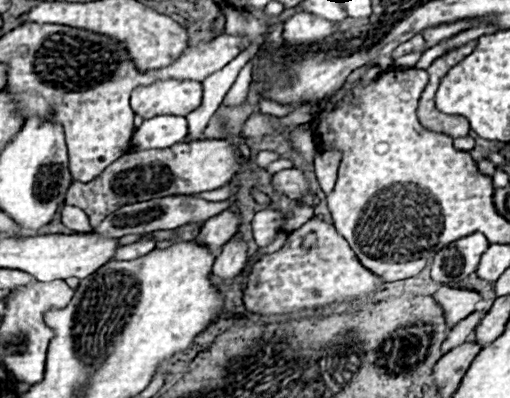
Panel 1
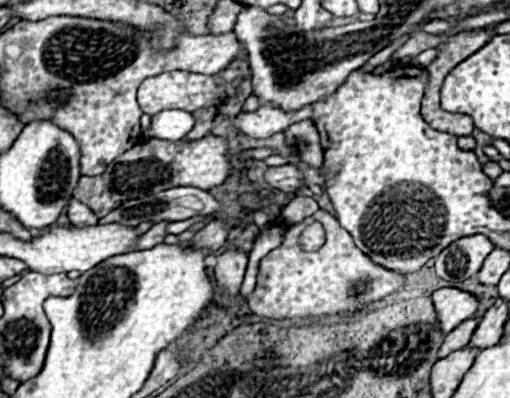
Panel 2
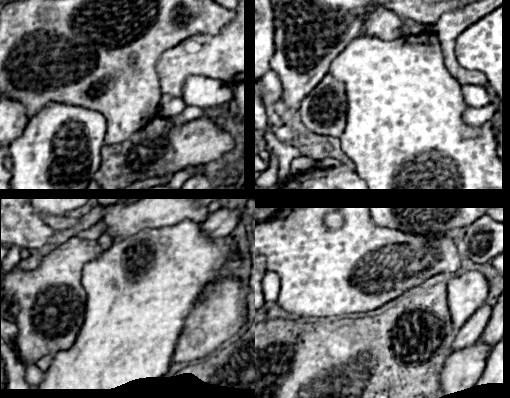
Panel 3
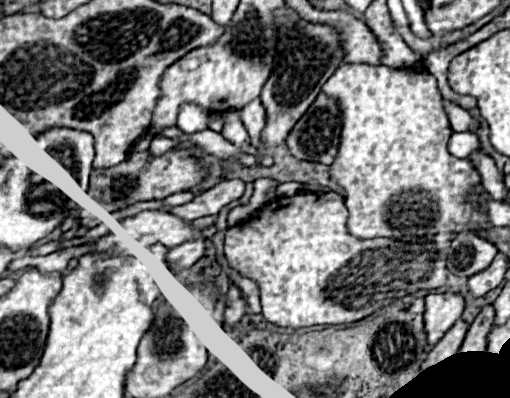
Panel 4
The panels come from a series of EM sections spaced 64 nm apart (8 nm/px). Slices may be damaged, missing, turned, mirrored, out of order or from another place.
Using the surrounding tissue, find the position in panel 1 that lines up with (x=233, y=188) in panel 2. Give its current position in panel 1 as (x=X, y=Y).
(x=228, y=192)

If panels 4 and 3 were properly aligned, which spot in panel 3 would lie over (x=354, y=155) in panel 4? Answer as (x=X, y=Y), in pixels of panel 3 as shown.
(x=366, y=127)

